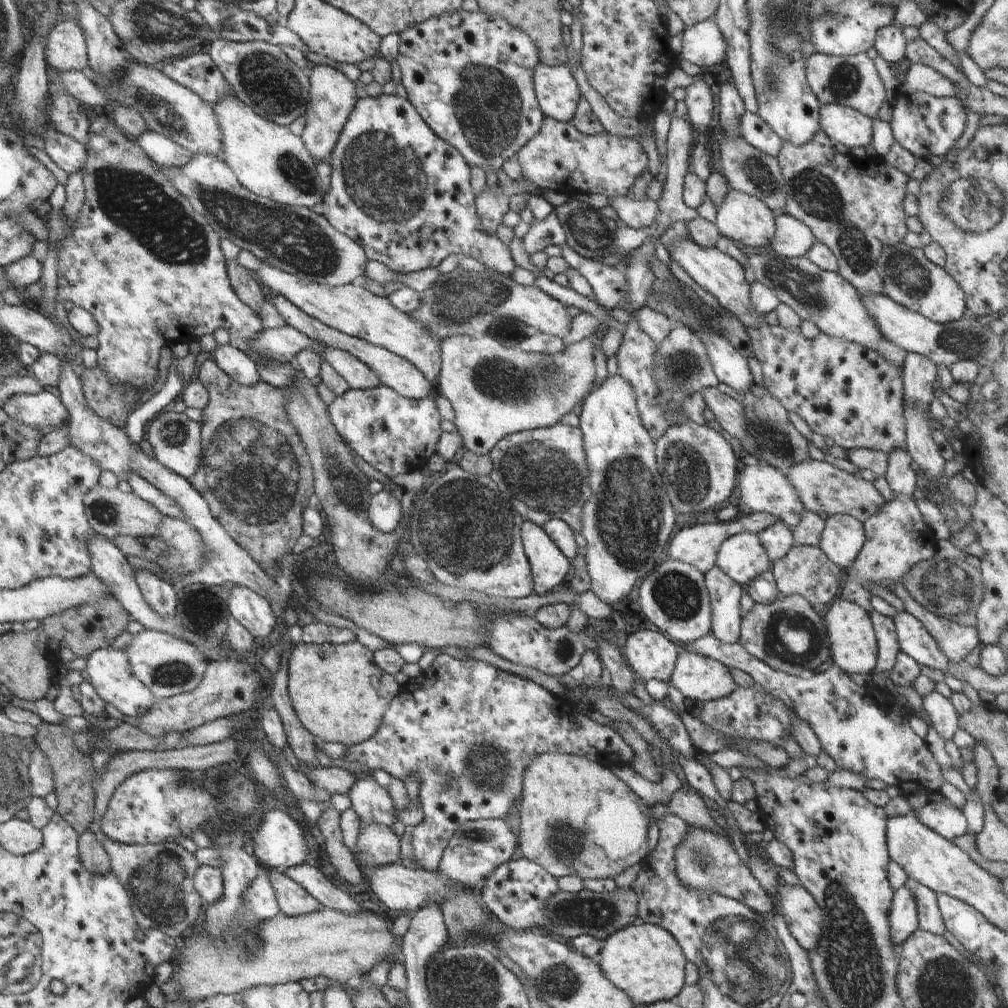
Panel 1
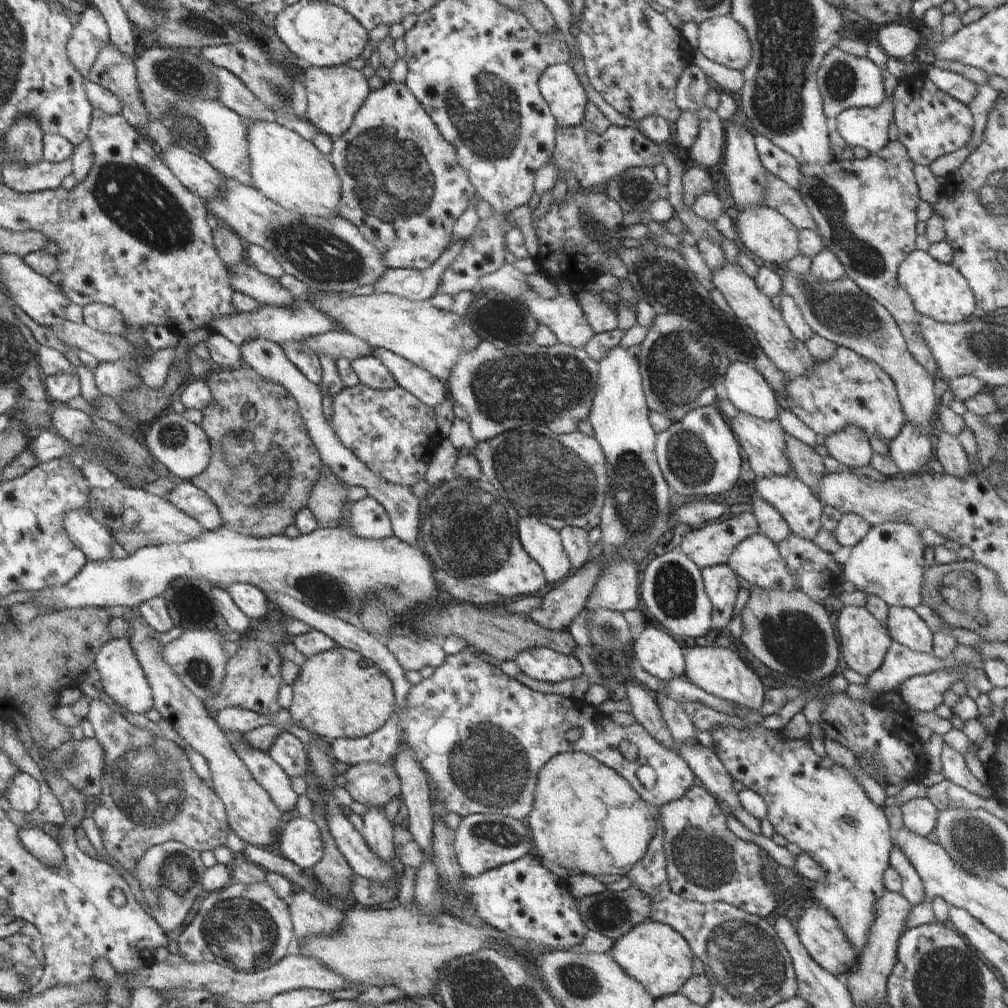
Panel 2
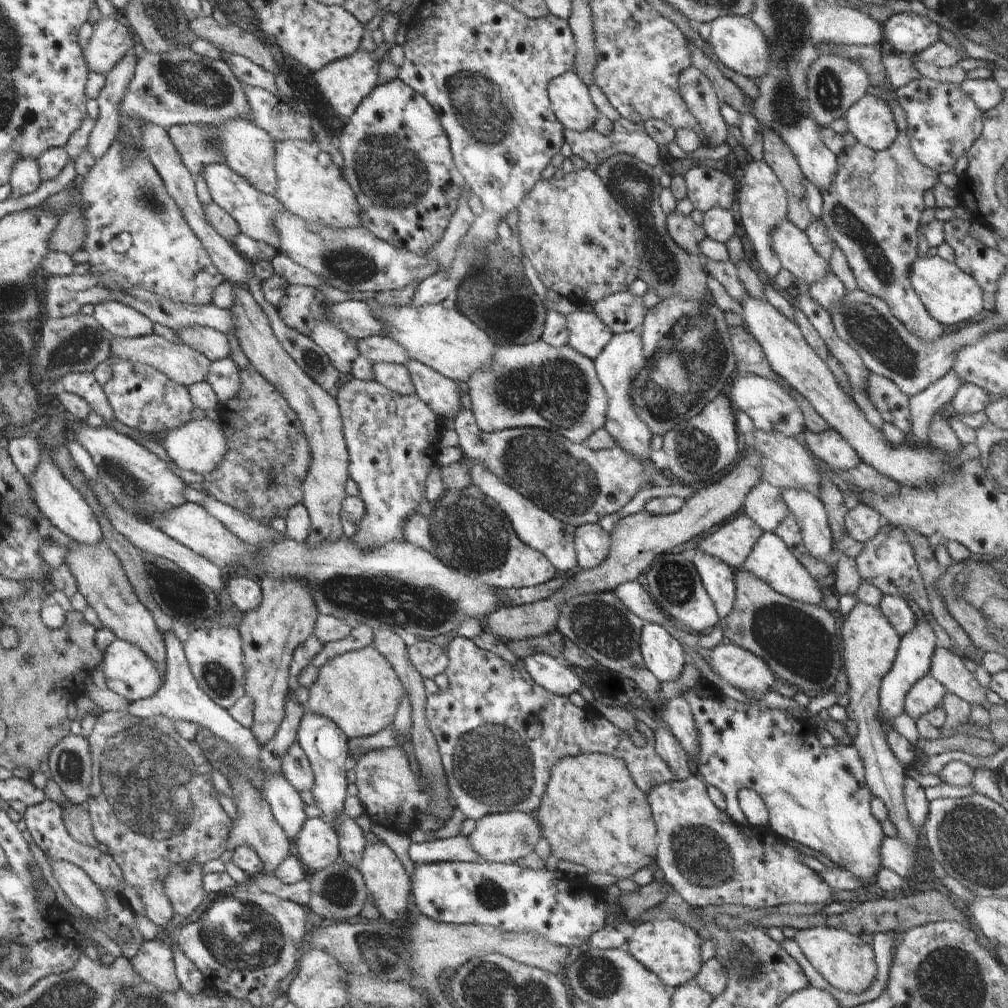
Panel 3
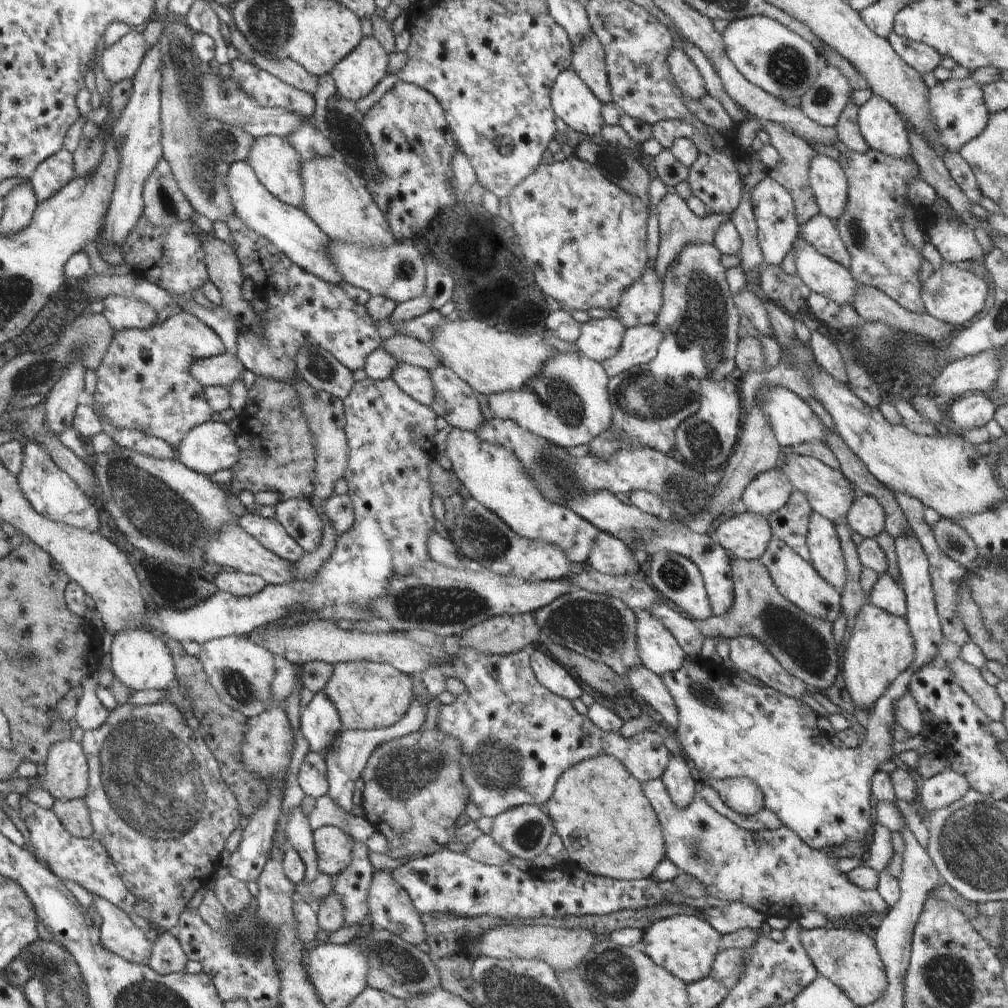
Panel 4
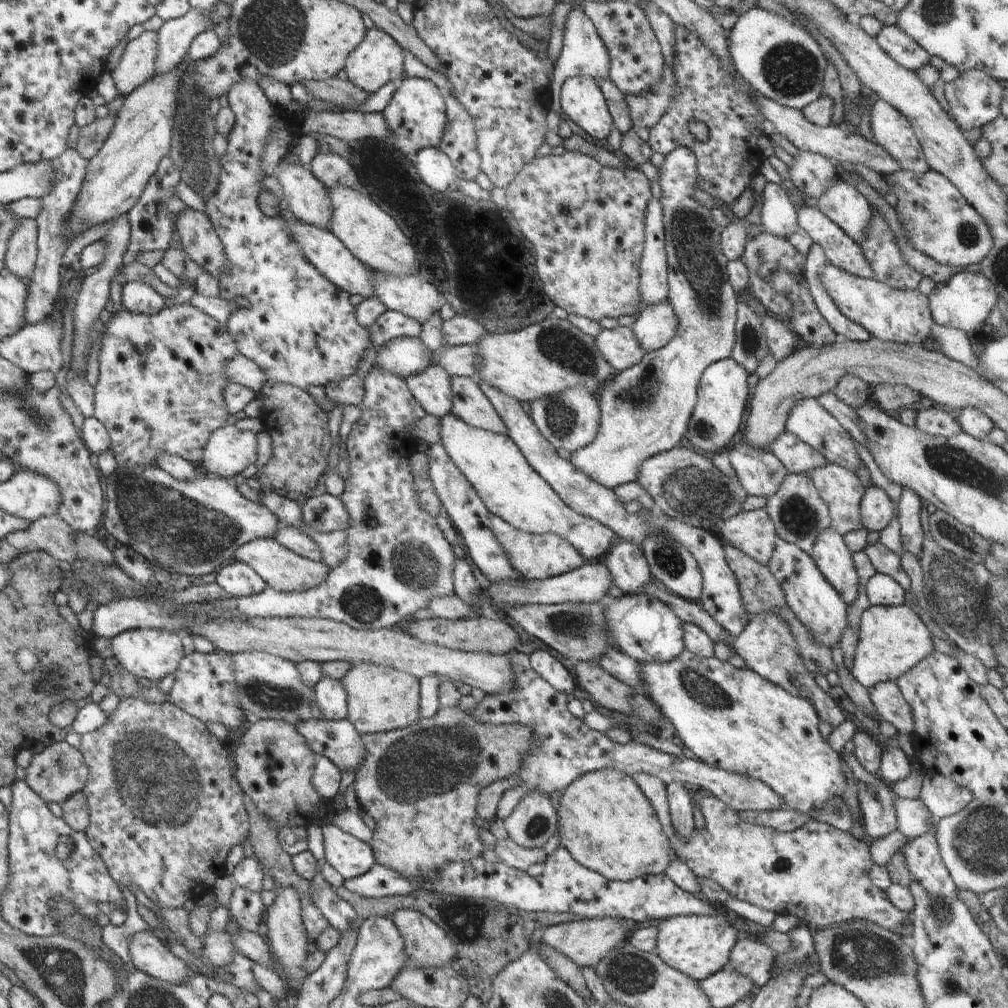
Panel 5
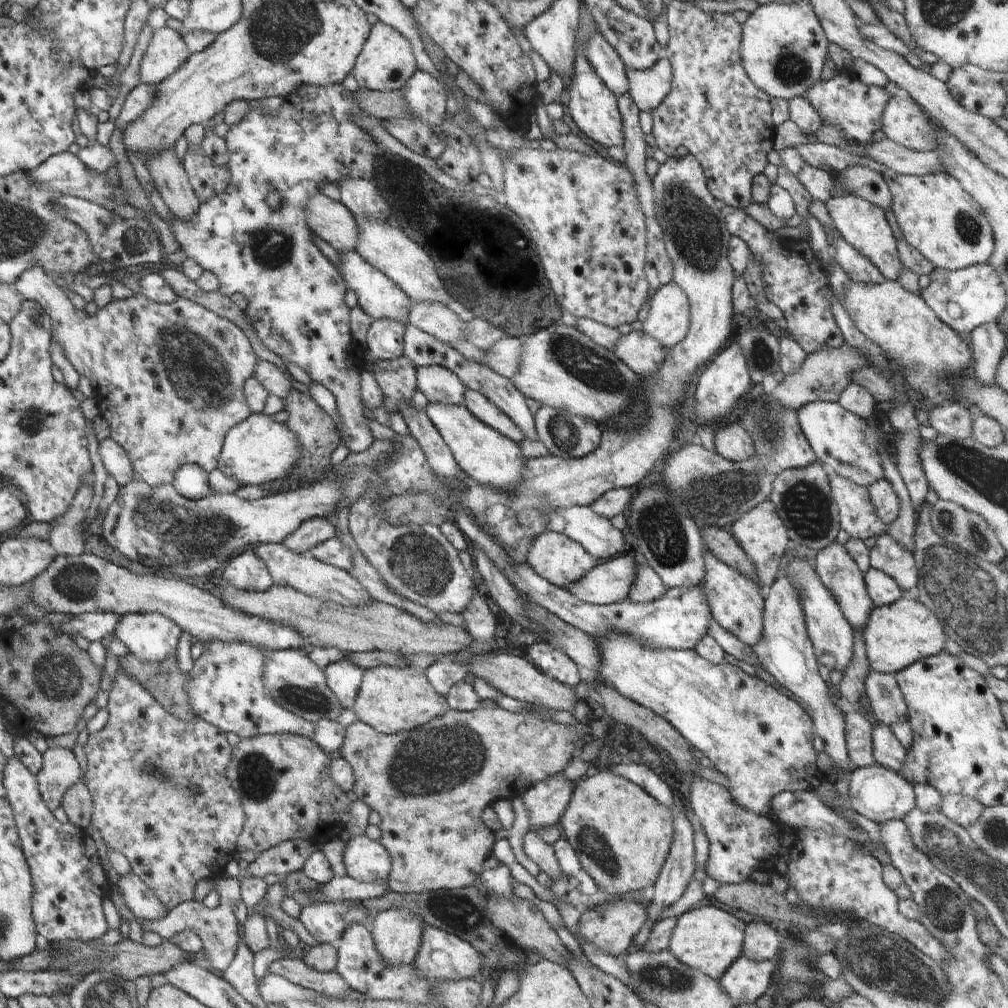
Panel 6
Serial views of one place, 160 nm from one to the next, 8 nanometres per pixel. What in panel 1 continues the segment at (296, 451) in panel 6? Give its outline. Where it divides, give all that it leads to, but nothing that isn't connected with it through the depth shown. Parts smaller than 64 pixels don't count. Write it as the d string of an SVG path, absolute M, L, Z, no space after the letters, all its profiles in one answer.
M176 411L156 415L146 426L146 438L152 446L154 457L166 468L189 479L201 467L203 448L201 445L201 424L192 421L185 413Z

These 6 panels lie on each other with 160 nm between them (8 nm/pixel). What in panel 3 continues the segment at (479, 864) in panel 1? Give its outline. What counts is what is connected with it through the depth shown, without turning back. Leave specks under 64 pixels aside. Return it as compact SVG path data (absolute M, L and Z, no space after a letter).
M520 811L507 813L490 813L476 821L476 828L469 835L473 847L478 851L482 861L493 863L516 862L534 852L534 847L543 837L540 825L534 814Z

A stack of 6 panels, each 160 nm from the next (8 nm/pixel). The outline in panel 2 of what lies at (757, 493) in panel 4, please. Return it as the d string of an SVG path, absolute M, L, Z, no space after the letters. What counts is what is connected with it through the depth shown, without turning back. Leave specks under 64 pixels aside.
M754 495L751 513L756 517L759 532L778 544L787 534L792 533L782 515L760 495Z

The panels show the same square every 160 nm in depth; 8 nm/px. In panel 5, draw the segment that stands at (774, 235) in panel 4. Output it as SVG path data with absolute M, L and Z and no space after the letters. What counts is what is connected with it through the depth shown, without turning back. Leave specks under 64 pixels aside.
M768 181L762 191L762 198L763 232L787 239L799 226L797 210L790 192L787 192L782 184Z

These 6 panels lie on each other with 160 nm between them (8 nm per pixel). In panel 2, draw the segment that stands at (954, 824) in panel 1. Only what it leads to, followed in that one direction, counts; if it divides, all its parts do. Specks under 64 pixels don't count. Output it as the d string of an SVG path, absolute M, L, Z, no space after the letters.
M915 797L901 806L904 828L928 836L936 828L938 810L927 798Z

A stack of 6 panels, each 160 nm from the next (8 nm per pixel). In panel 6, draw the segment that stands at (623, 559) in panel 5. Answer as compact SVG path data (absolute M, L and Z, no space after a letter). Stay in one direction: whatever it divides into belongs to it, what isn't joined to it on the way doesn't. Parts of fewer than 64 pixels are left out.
M639 555L637 560L637 578L629 592L629 599L637 603L649 603L658 600L666 591L667 586L662 579L644 563Z

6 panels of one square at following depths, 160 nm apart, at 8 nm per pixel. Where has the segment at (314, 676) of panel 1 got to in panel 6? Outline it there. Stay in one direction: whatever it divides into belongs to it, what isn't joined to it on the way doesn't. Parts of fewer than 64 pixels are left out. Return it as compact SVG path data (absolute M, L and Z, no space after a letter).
M377 666L364 671L352 708L358 720L387 735L414 730L441 717L448 709L445 697L431 687L423 671L391 666Z

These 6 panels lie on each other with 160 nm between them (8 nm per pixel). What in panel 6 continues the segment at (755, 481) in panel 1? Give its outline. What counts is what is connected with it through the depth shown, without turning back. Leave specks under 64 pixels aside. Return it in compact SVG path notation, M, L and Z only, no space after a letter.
M835 542L820 549L813 563L819 579L839 604L840 610L842 614L845 614L852 631L860 631L863 636L865 626L869 622L870 613L874 608L874 604L868 596L868 591L865 587L863 572L858 568L854 560L850 558L843 545Z

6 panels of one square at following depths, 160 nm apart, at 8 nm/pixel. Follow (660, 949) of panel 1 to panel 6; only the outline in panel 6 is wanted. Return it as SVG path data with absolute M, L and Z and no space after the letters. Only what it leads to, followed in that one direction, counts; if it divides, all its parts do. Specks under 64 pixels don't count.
M712 905L699 906L677 918L668 950L690 968L699 970L717 981L730 965L743 954L746 923Z

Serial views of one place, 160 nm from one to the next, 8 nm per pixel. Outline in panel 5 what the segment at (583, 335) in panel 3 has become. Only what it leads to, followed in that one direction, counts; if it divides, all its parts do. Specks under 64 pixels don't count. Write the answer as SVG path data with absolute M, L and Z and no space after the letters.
M630 327L602 329L594 338L598 350L605 356L607 363L615 368L616 373L637 365L647 353Z

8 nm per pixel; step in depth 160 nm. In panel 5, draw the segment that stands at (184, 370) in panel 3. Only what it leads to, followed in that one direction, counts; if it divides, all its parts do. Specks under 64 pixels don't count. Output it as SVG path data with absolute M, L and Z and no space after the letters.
M238 354L225 363L225 373L229 382L241 384L256 394L260 393L262 387L268 382L265 372L258 364L243 354Z

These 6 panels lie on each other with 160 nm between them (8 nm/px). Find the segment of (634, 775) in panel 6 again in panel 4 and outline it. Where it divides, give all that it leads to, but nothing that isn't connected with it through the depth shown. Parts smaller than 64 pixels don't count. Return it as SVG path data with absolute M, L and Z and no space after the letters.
M662 779L642 781L641 787L660 821L666 858L684 873L697 878L707 888L707 895L727 900L727 903L736 901L748 905L767 917L782 916L792 921L811 910L822 912L829 918L835 916L849 922L861 916L886 914L891 909L876 889L867 891L860 888L848 875L838 870L836 861L839 859L830 855L832 850L836 850L832 845L821 849L810 848L788 827L773 831L743 829L710 807L699 792L695 793L693 801L685 809L679 809L672 802Z

